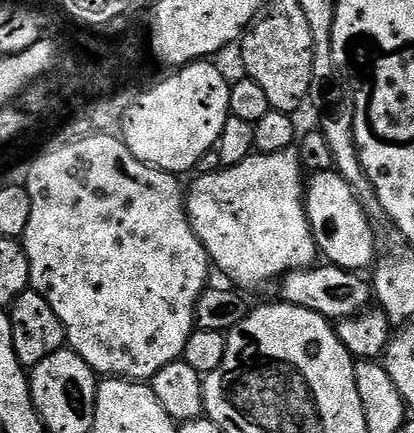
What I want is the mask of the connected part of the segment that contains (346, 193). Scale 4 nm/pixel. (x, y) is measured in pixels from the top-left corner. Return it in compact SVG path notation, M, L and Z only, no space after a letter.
M336 170L319 172L308 179L305 211L317 249L326 263L354 272L368 271L374 265L379 254L377 238L373 235L374 223L353 194L351 184L347 184Z

